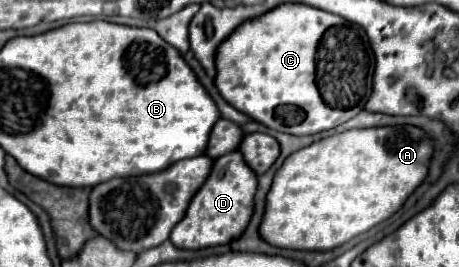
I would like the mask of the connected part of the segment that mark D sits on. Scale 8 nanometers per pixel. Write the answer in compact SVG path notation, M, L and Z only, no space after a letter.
M240 151L222 155L214 161L212 173L202 189L192 197L184 219L172 229L170 241L180 249L206 249L214 245L230 245L236 241L254 213L254 195L258 189L256 173L240 159Z

